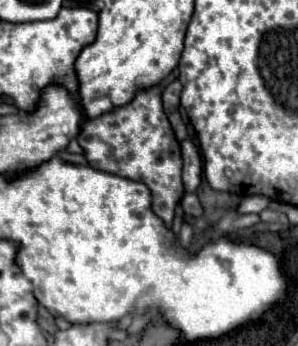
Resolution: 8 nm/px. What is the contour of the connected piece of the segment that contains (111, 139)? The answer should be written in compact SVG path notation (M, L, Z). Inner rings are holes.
M159 86L139 90L135 98L125 106L119 106L97 118L85 118L81 122L77 142L83 148L83 154L91 168L147 184L147 188L151 190L153 214L163 220L165 228L173 226L175 208L185 194L181 182L181 148L163 112Z

